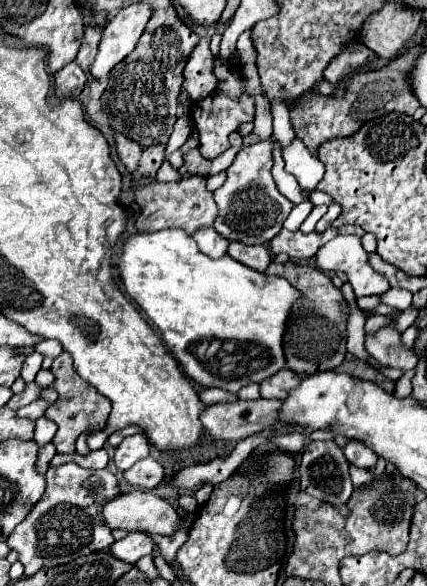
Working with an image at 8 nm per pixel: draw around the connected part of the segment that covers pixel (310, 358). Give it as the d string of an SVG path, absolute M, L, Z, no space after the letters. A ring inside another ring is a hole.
M272 262L266 268L266 274L284 276L296 290L304 294L304 300L296 304L296 308L292 310L292 322L288 322L288 332L284 336L284 352L288 368L294 370L300 378L316 372L336 370L346 356L346 320L350 316L348 302L344 300L340 288L332 284L328 274L308 264ZM336 330L338 330L338 342L336 342Z

